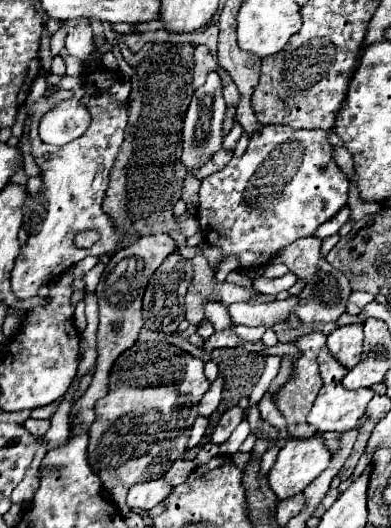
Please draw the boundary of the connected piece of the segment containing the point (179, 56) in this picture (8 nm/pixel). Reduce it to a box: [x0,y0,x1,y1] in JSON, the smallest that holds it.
[103,43,195,259]

